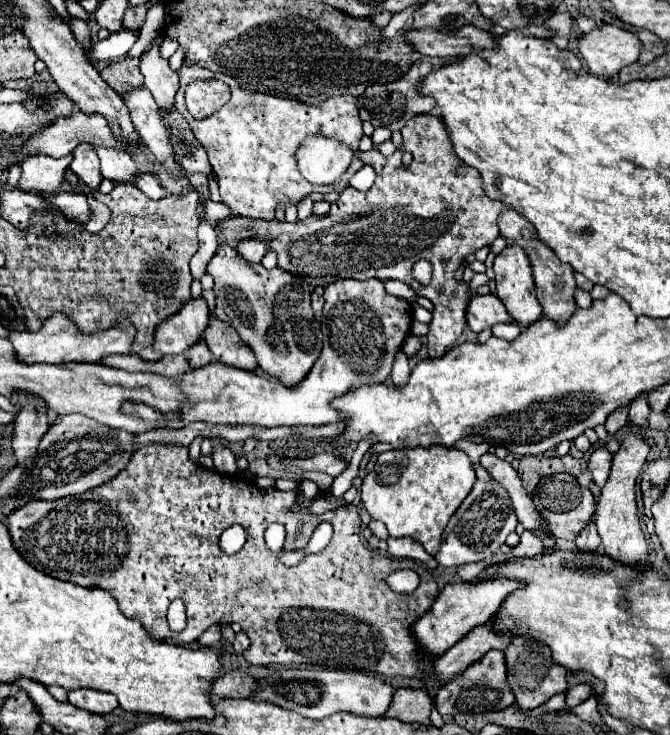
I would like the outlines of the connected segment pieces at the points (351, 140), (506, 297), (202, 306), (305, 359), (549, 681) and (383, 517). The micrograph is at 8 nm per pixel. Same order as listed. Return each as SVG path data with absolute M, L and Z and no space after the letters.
M183 65L179 69L181 87L177 93L175 109L187 119L187 123L193 129L195 139L205 147L209 155L209 163L213 167L213 173L217 175L217 183L221 189L223 203L239 215L255 217L255 219L271 219L275 213L275 207L297 203L303 197L307 197L313 191L329 193L329 191L341 192L349 185L342 179L331 187L311 185L303 181L299 175L299 169L295 165L295 149L311 135L323 135L337 139L345 143L349 149L357 151L359 141L363 137L359 111L355 105L355 97L351 95L339 95L331 97L319 105L305 105L295 99L281 99L281 97L267 97L259 93L251 93L243 87L235 87L231 93L231 101L219 109L209 119L197 121L189 115L185 107L185 87L191 81L197 81L201 77L205 79L219 79L219 73L207 73L203 67L197 65Z
M517 245L505 247L495 257L495 295L507 307L511 319L527 327L541 319L541 305L535 297L531 263Z
M193 299L187 301L187 307L183 307L175 317L169 317L167 323L159 325L155 331L153 349L171 355L171 353L183 353L191 345L201 341L203 331L209 325L209 307L205 299Z
M223 245L209 261L207 273L215 279L217 307L215 317L233 325L243 341L253 349L259 367L283 381L285 387L297 387L321 353L321 325L311 309L311 289L301 277L291 277L283 269L267 271L263 265L243 261L233 247Z
M513 637L513 641L505 649L505 659L507 659L507 671L509 671L509 685L521 709L535 709L547 703L553 695L563 693L567 689L565 667L553 661L551 649L541 641L527 639L527 637Z
M431 445L431 447L413 447L413 449L403 449L403 451L387 451L381 453L375 461L373 471L363 479L361 487L361 497L367 513L371 519L379 519L387 525L389 537L409 537L425 547L429 555L435 555L439 551L441 543L441 533L445 525L449 523L451 515L457 511L461 501L467 497L471 491L471 485L477 481L475 471L471 467L469 457L455 449L455 447L441 447L441 445Z

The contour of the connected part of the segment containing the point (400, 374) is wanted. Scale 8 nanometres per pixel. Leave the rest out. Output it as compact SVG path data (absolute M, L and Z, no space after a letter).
M397 353L397 359L395 359L395 365L393 365L393 373L391 373L391 383L395 387L403 387L407 381L409 381L409 375L411 375L411 365L409 365L409 359L405 357L405 353Z

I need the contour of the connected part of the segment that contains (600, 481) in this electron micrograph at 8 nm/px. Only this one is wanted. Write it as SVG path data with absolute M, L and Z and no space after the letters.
M605 447L595 449L593 455L589 457L589 471L593 473L593 481L595 481L599 487L603 487L605 481L609 479L611 459L613 459L613 455L611 455Z

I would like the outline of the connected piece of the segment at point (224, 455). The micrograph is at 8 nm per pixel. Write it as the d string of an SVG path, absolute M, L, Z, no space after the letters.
M211 437L211 443L213 443L213 463L215 463L215 469L219 473L225 473L225 475L235 475L239 471L235 455L227 447L223 447L219 437Z

